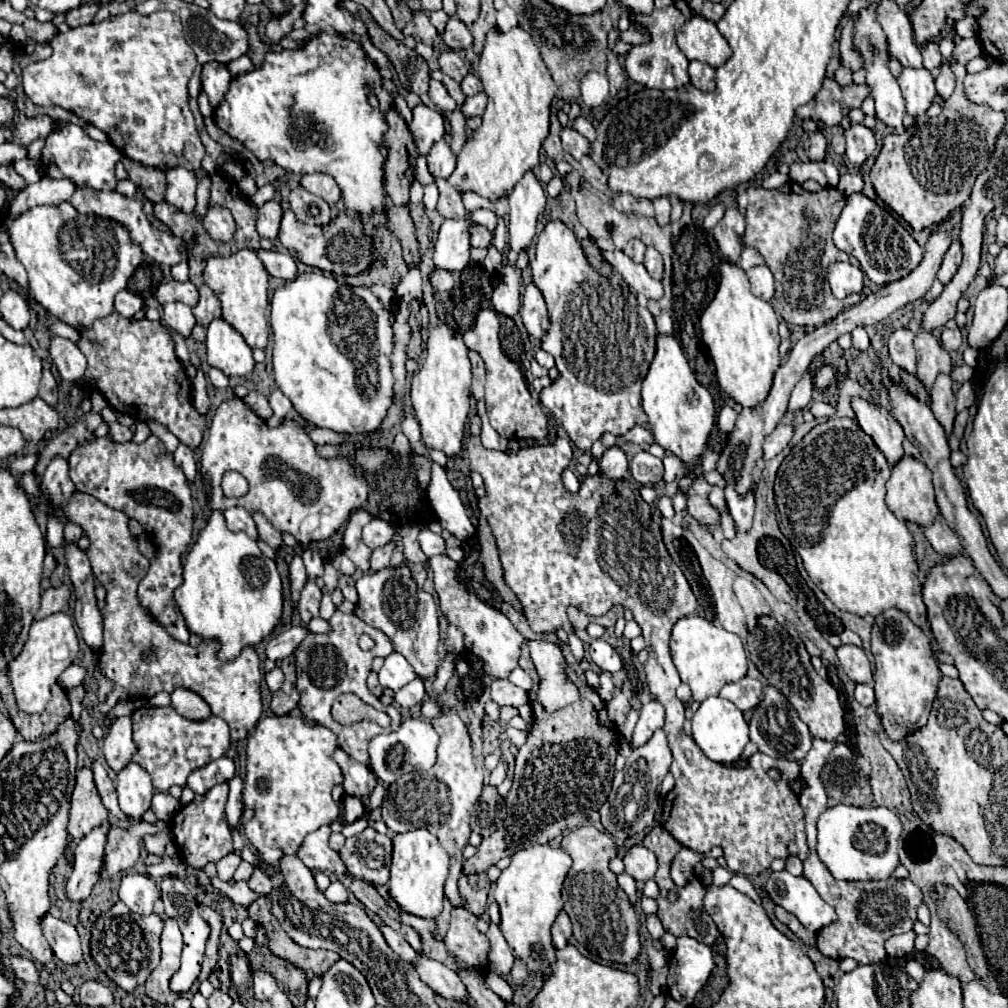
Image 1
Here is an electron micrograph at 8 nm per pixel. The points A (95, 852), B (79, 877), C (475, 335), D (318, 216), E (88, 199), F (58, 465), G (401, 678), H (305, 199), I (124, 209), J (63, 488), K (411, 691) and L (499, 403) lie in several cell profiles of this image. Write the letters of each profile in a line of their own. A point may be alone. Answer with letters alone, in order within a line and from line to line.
A B
C L
D H
E I
F J
G
K

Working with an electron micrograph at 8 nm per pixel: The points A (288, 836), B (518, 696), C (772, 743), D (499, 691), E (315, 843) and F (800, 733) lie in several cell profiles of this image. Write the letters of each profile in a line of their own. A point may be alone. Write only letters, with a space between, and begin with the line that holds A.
A
B D
C F
E

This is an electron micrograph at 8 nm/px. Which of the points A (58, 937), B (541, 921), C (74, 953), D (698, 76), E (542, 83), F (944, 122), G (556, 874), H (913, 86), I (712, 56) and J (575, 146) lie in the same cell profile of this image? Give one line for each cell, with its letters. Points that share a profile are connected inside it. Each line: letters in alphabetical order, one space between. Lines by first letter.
A C
B G
D
E
F
H
I
J

